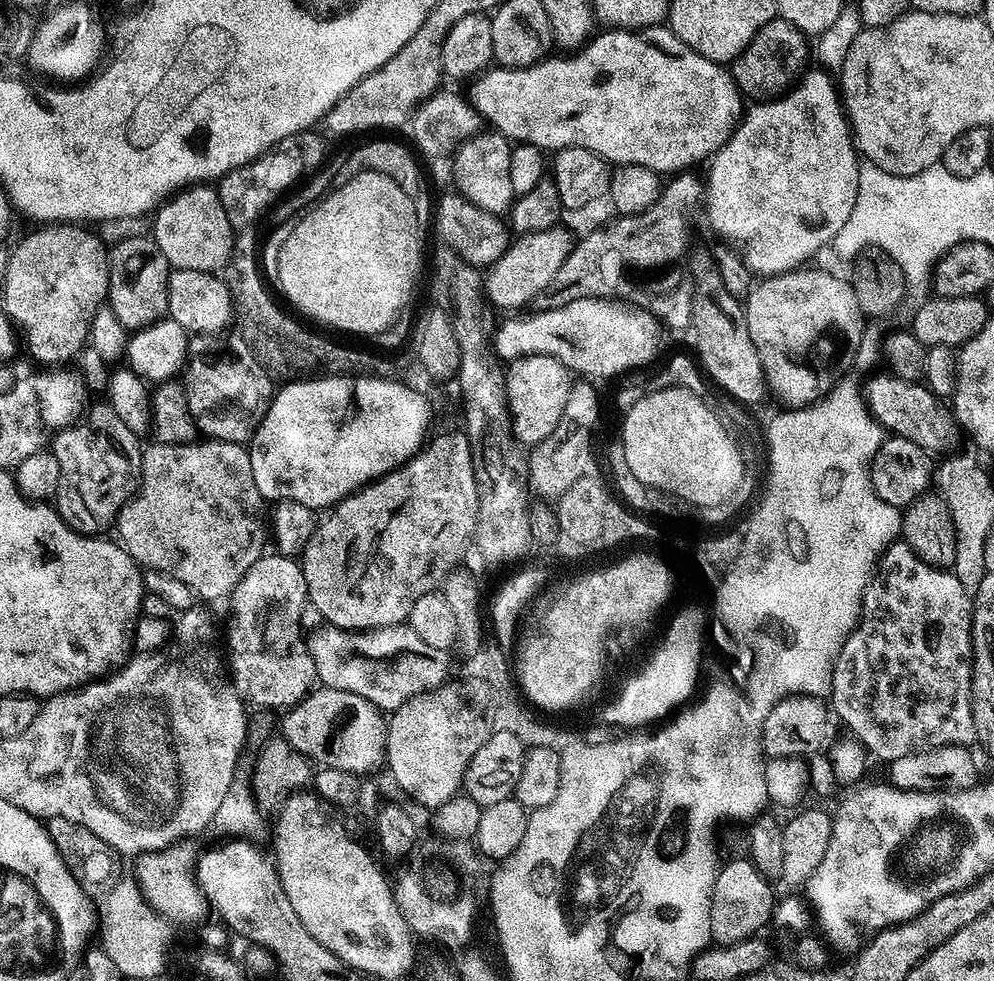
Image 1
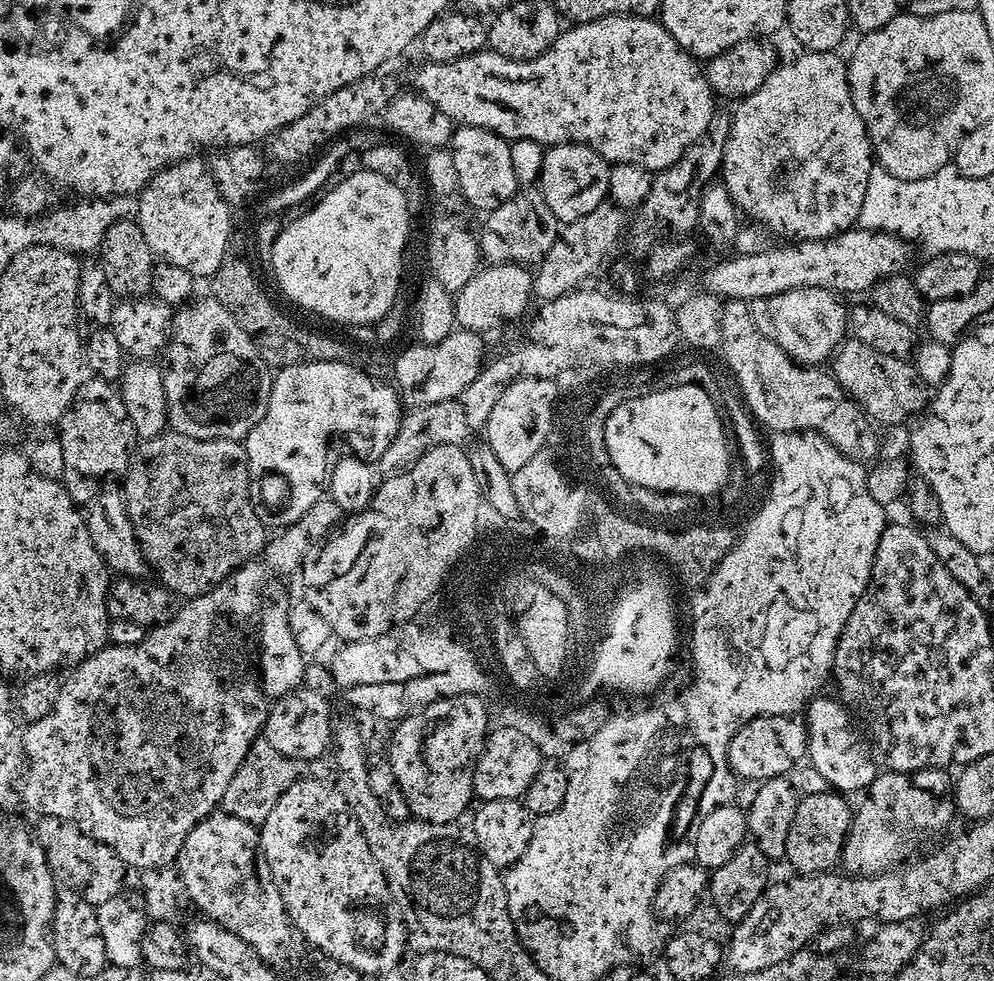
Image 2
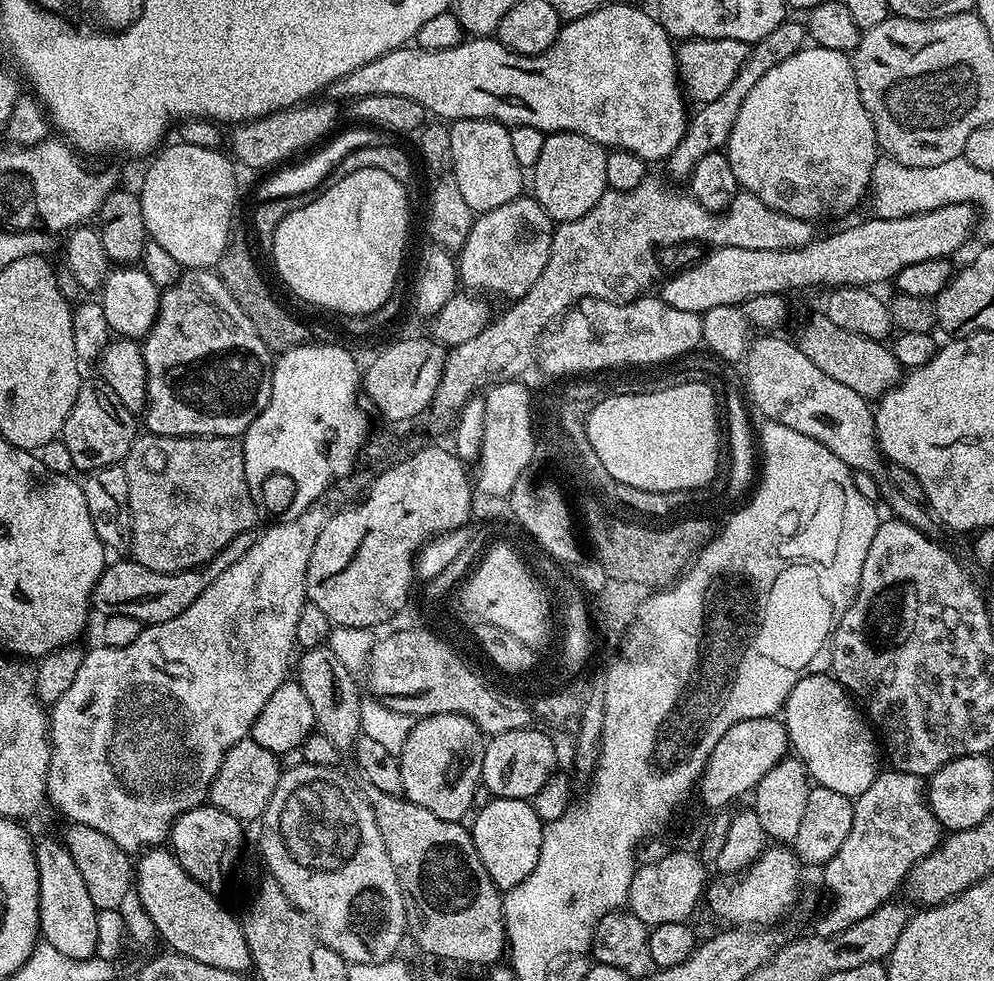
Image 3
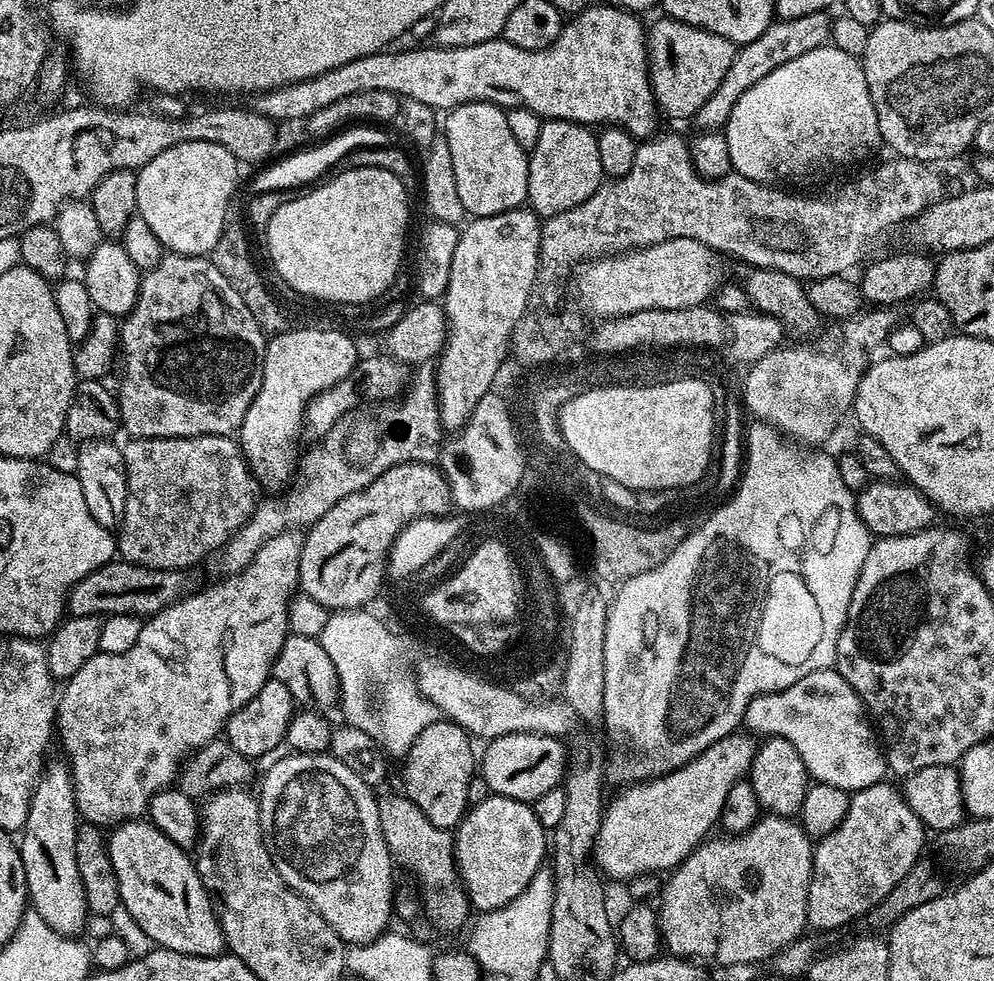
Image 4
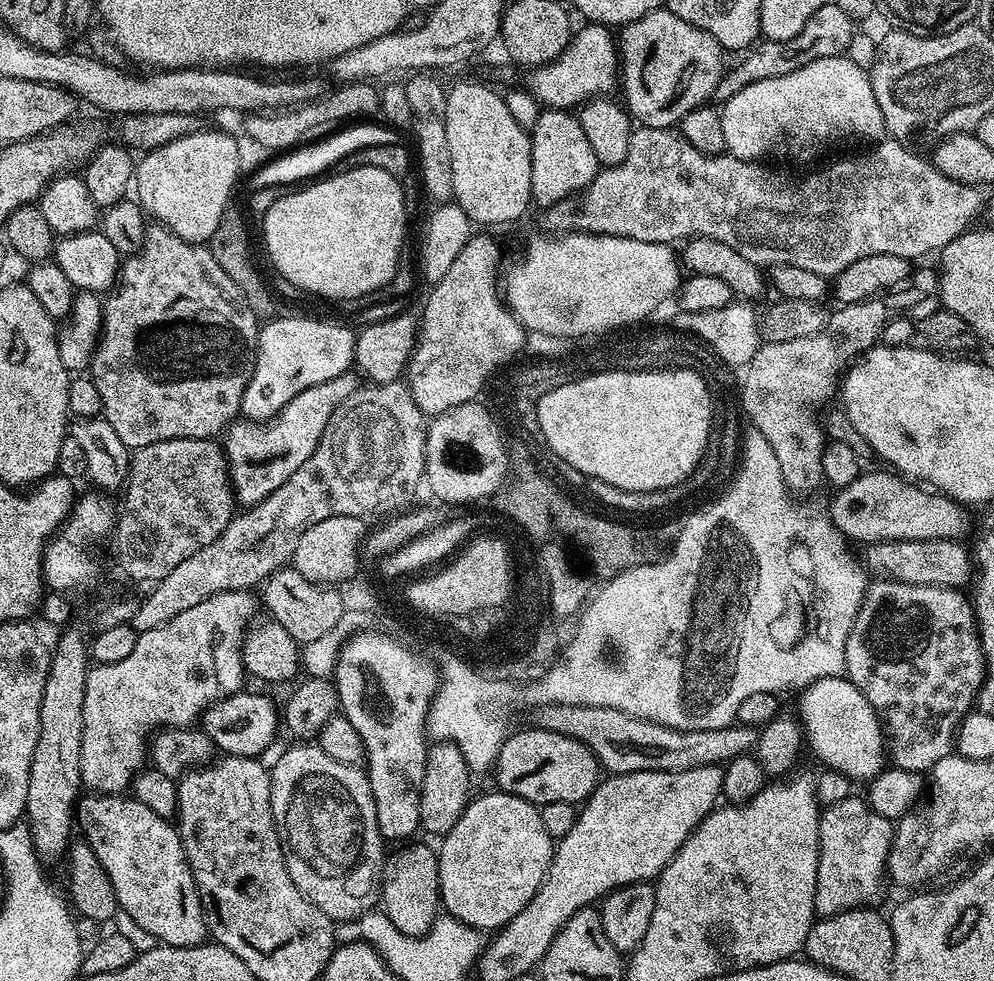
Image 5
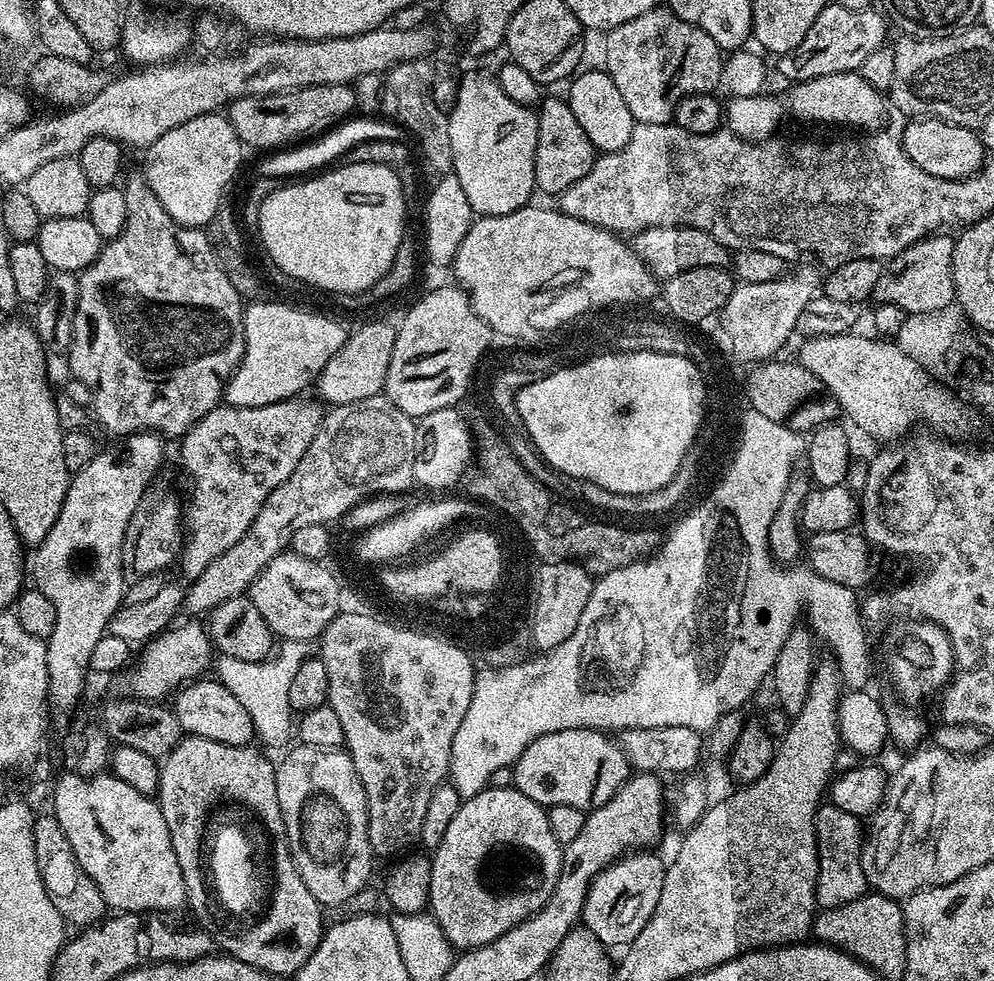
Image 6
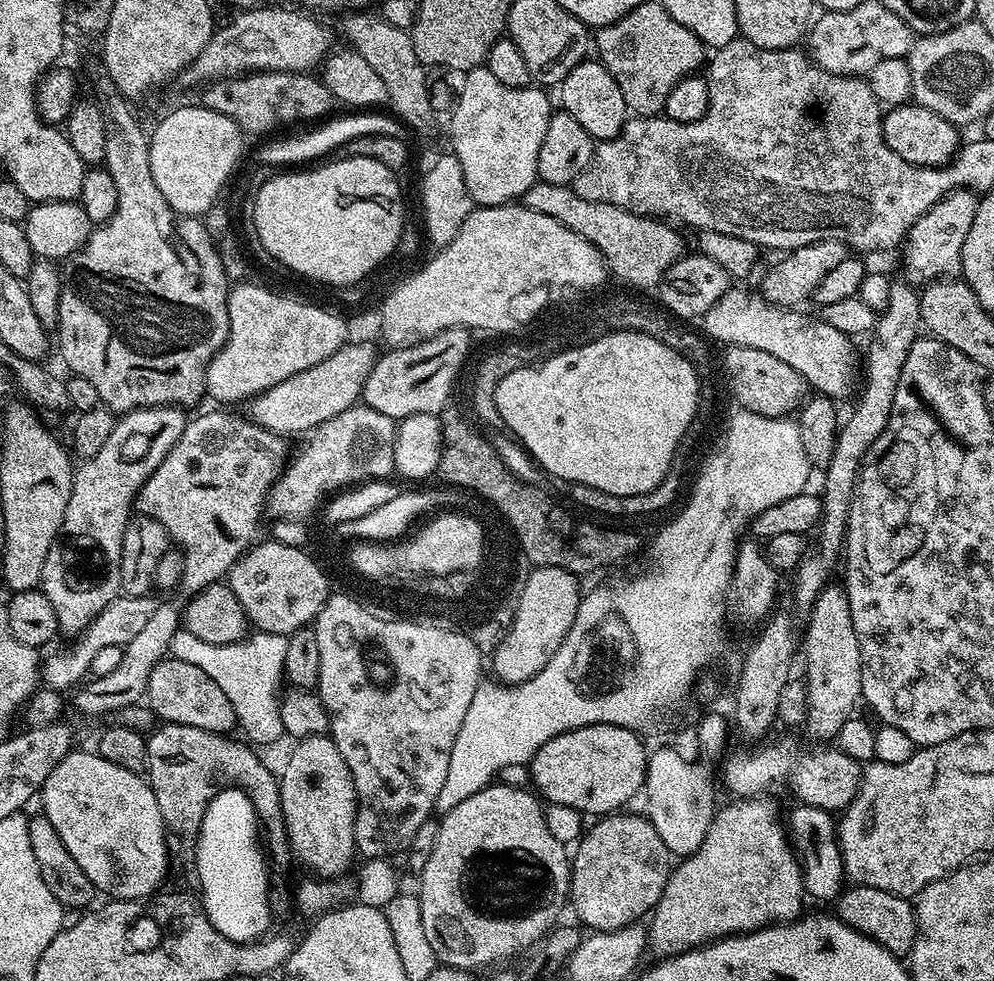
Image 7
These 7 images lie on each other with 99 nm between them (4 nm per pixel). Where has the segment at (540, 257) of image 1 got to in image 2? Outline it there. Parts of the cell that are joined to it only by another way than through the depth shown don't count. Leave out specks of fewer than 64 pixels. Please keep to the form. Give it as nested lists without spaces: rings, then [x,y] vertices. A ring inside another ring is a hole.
[[[488,264],[481,267],[462,290],[455,293],[456,322],[463,331],[488,334],[491,328],[500,328],[518,319],[532,302],[533,273],[519,264]]]

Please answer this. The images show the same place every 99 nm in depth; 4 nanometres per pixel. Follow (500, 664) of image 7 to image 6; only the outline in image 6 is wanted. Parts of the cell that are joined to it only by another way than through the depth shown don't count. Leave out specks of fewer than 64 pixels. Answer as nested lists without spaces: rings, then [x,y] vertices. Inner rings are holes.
[[[570,559],[541,563],[534,576],[534,587],[541,595],[540,604],[530,610],[531,643],[544,648],[543,650],[551,650],[566,642],[566,638],[574,634],[574,626],[578,626],[578,618],[582,618],[582,610],[586,610],[586,602],[590,602],[593,583],[594,576],[582,565]]]

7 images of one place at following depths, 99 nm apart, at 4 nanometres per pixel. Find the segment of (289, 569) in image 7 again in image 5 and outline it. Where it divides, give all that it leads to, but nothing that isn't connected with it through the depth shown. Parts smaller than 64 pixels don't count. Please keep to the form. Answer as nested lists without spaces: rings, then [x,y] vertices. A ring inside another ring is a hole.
[[[285,566],[278,572],[273,572],[263,585],[264,600],[262,596],[262,604],[268,607],[267,615],[273,620],[277,620],[279,624],[286,630],[286,634],[290,634],[290,638],[294,638],[297,644],[303,646],[314,639],[326,634],[329,630],[334,630],[334,626],[338,626],[338,618],[342,618],[344,613],[343,600],[339,591],[335,587],[325,586],[323,584],[315,584],[313,580],[307,580],[302,573],[296,571],[295,567]]]

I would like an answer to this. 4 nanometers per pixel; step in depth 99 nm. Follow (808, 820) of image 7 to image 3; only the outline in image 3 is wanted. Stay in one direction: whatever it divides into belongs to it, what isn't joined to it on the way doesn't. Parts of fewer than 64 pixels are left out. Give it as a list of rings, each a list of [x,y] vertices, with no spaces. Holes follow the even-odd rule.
[[[895,770],[881,771],[876,781],[865,793],[854,800],[854,822],[850,826],[850,834],[846,834],[846,842],[838,849],[838,854],[830,858],[830,862],[822,865],[824,884],[832,895],[828,909],[816,920],[815,935],[833,936],[842,934],[842,930],[850,930],[854,922],[862,922],[866,914],[874,914],[878,906],[889,903],[896,891],[908,879],[908,871],[926,854],[933,852],[942,839],[942,829],[938,818],[930,810],[926,799],[926,784],[921,777]]]

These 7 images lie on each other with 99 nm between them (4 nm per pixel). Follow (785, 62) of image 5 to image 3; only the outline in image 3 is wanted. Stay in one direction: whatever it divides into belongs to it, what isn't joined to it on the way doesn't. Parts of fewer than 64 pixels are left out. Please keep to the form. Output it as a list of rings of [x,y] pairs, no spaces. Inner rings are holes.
[[[789,18],[778,26],[778,30],[770,30],[770,34],[766,34],[766,38],[751,45],[742,70],[738,70],[738,74],[734,76],[734,82],[730,82],[728,89],[718,98],[714,98],[714,102],[699,105],[695,109],[696,112],[693,111],[689,115],[688,128],[682,134],[682,142],[678,142],[678,146],[674,146],[674,150],[668,155],[666,167],[668,167],[669,174],[667,173],[667,175],[673,181],[680,180],[676,182],[687,181],[688,177],[692,175],[694,166],[698,166],[698,162],[702,162],[702,158],[706,158],[706,154],[721,151],[727,145],[730,134],[734,130],[734,122],[738,122],[738,110],[742,110],[742,102],[746,102],[746,94],[750,94],[750,90],[754,90],[754,86],[758,86],[758,82],[762,82],[762,74],[766,74],[766,70],[774,70],[774,66],[778,66],[778,62],[786,62],[786,58],[790,58],[795,52],[800,51],[805,44],[805,25],[801,21],[799,24],[795,18]]]

